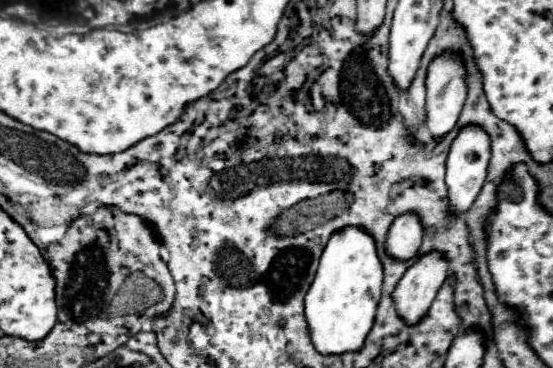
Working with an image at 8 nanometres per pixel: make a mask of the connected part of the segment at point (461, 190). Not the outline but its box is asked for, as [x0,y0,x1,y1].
[447,126,491,216]

